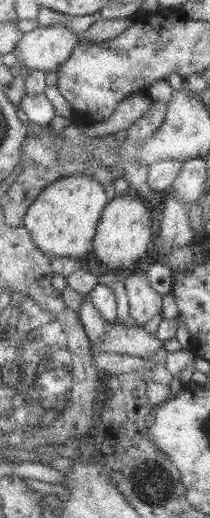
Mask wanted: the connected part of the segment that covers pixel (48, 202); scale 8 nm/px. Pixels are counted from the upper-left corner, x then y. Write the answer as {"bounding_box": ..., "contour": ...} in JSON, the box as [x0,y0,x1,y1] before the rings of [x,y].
{"bounding_box":[23,174,111,259],"contour":[[[84,174],[59,179],[30,206],[23,225],[31,231],[37,246],[51,258],[72,256],[84,259],[88,251],[93,251],[103,211],[111,201],[104,187],[97,179]]]}

